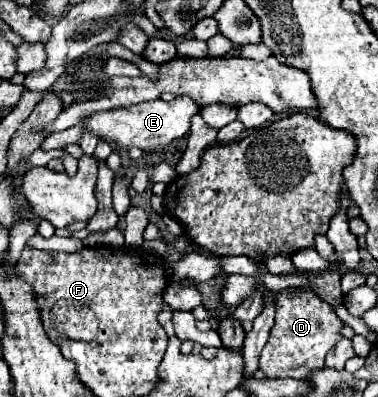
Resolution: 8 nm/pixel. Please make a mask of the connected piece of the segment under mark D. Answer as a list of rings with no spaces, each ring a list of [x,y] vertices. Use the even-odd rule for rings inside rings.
[[[284,288],[274,294],[276,322],[260,356],[260,370],[266,378],[308,378],[312,372],[324,368],[326,354],[340,342],[344,322],[336,316],[332,306],[308,288]]]

